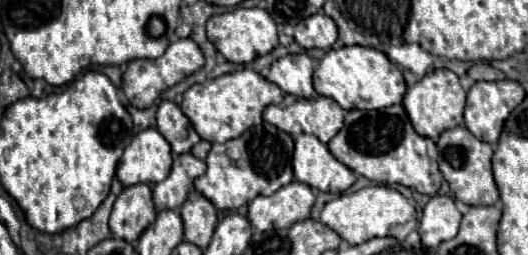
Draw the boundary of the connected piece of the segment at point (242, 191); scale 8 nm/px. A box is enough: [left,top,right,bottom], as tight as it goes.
[194,123,294,209]

